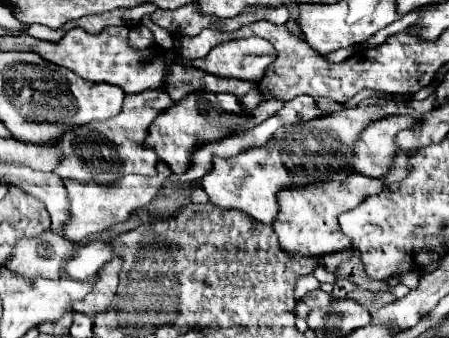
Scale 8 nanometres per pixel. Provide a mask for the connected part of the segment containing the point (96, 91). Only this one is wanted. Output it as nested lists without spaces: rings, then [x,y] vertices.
[[[65,69],[65,83],[67,83],[65,89],[75,101],[75,113],[69,119],[75,119],[77,125],[115,117],[123,107],[125,93],[121,87],[85,81],[67,69]]]

